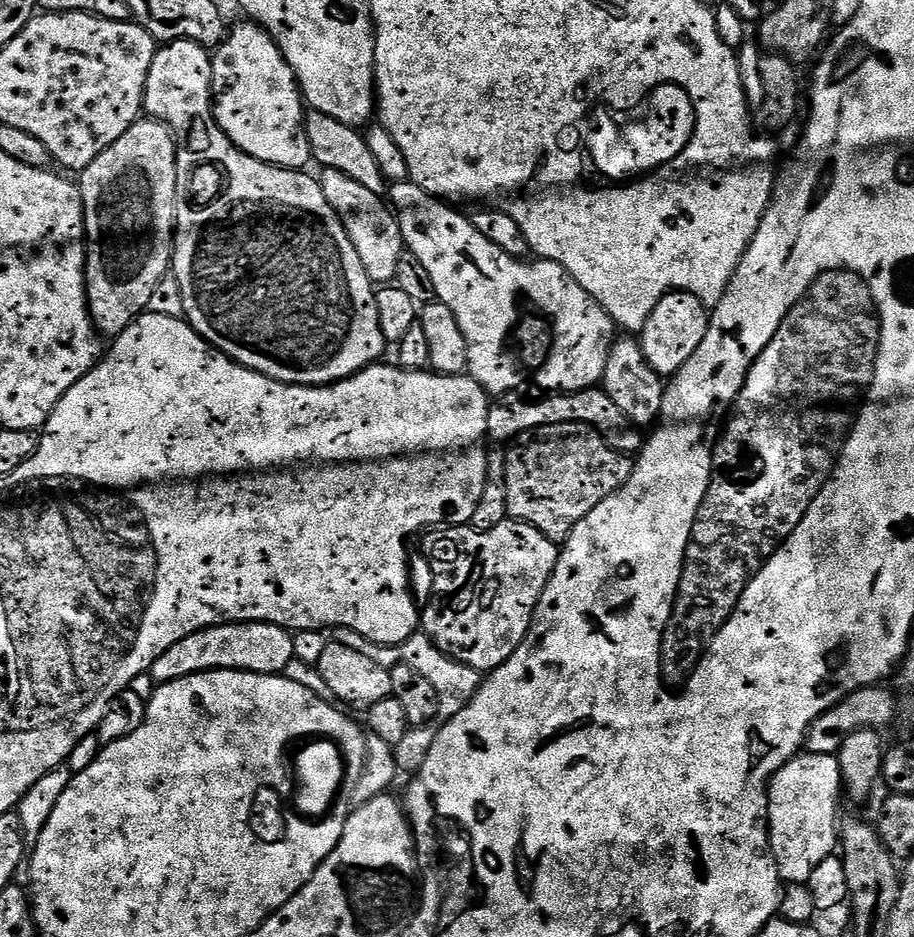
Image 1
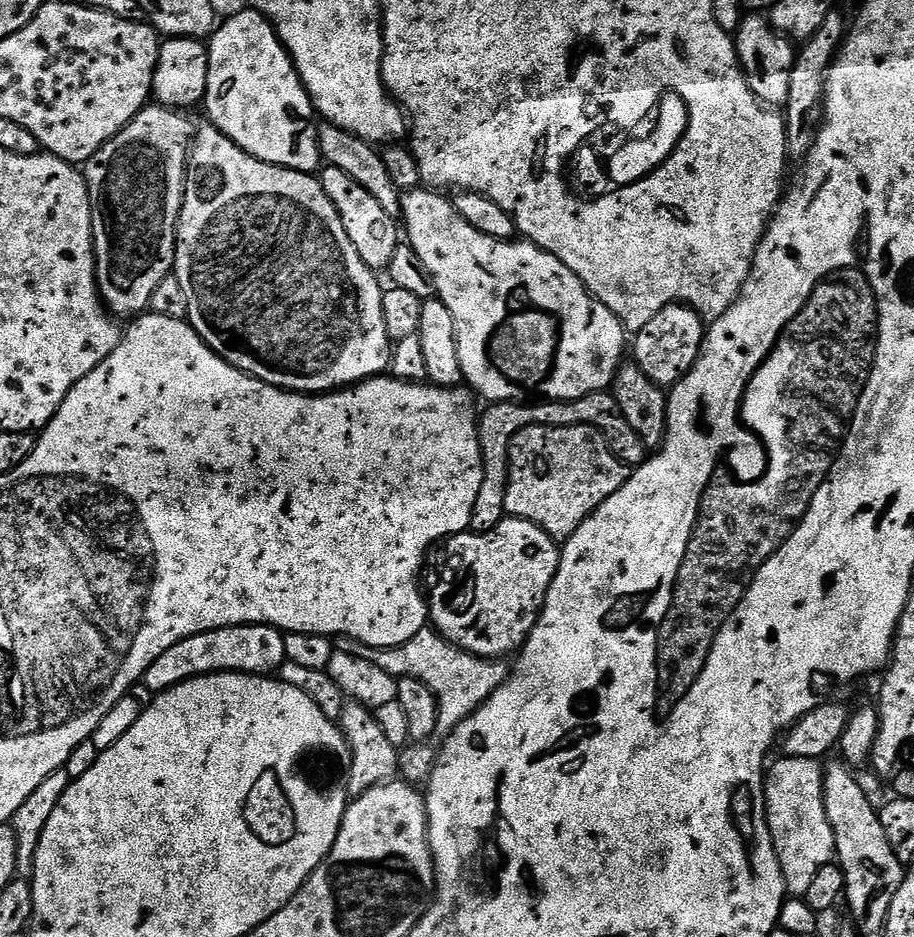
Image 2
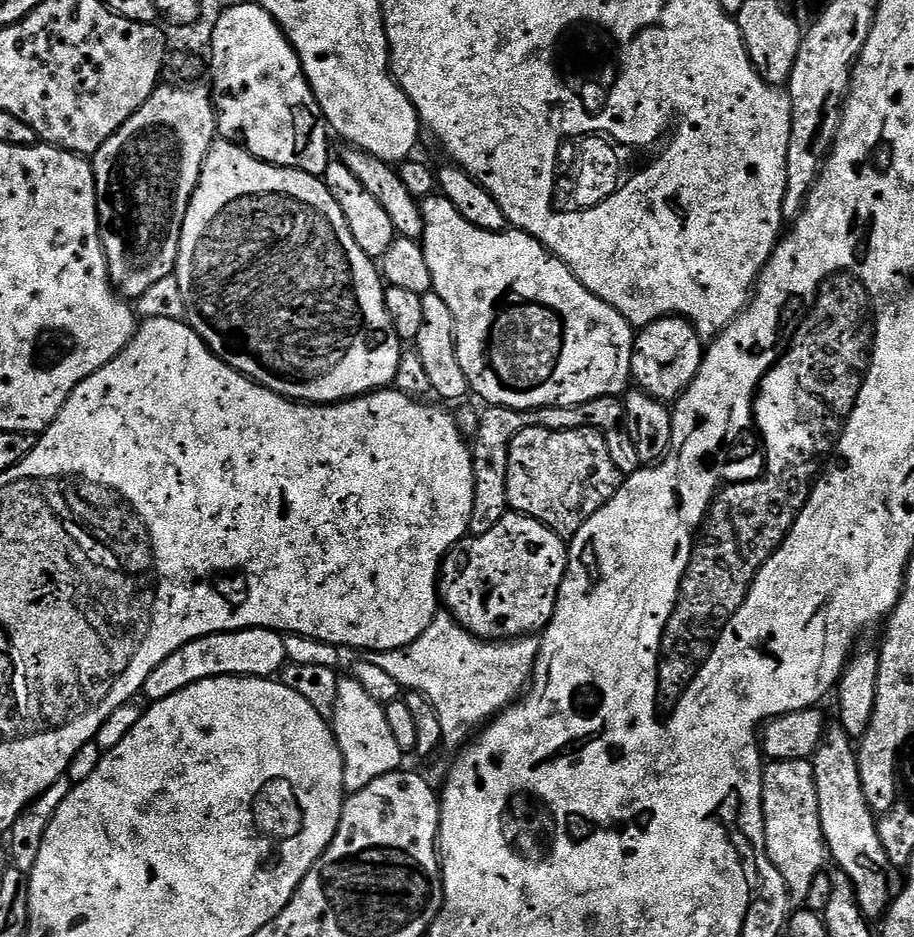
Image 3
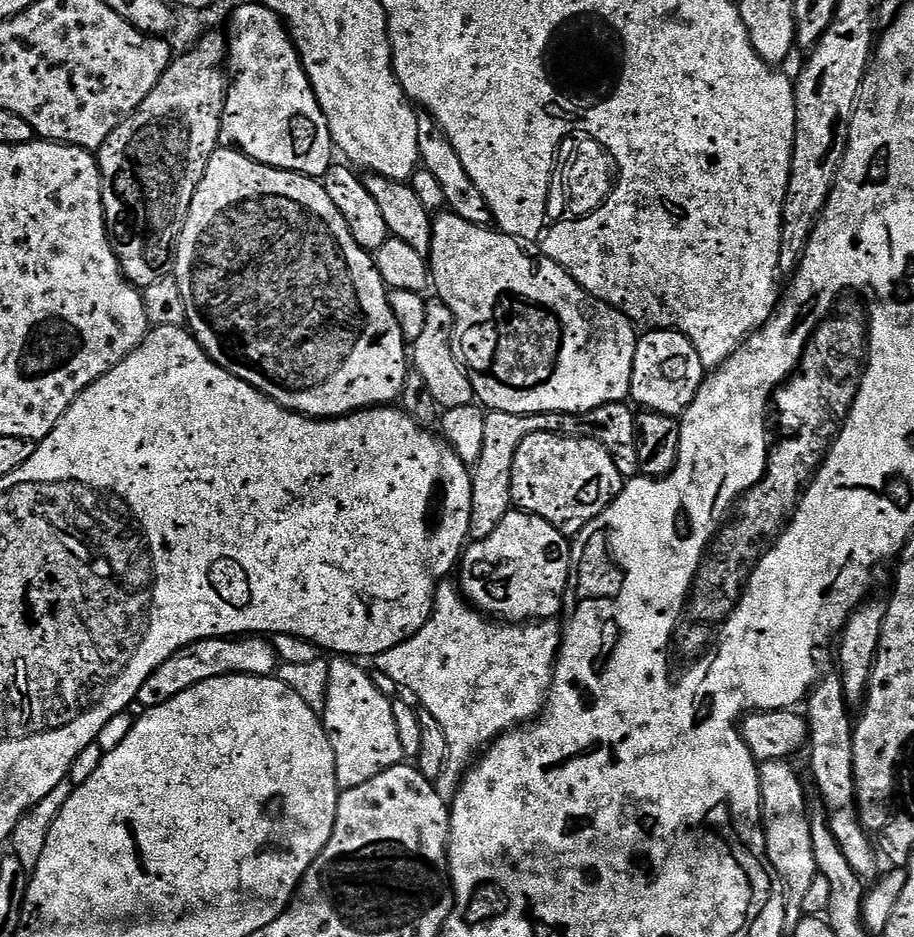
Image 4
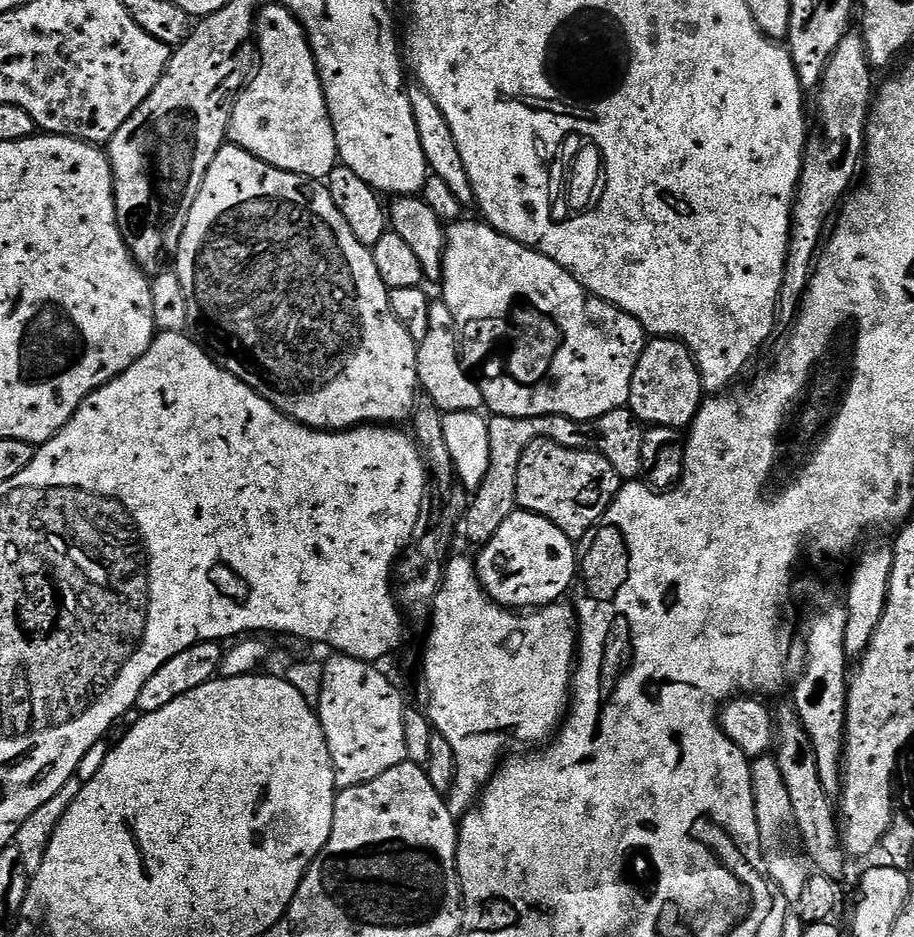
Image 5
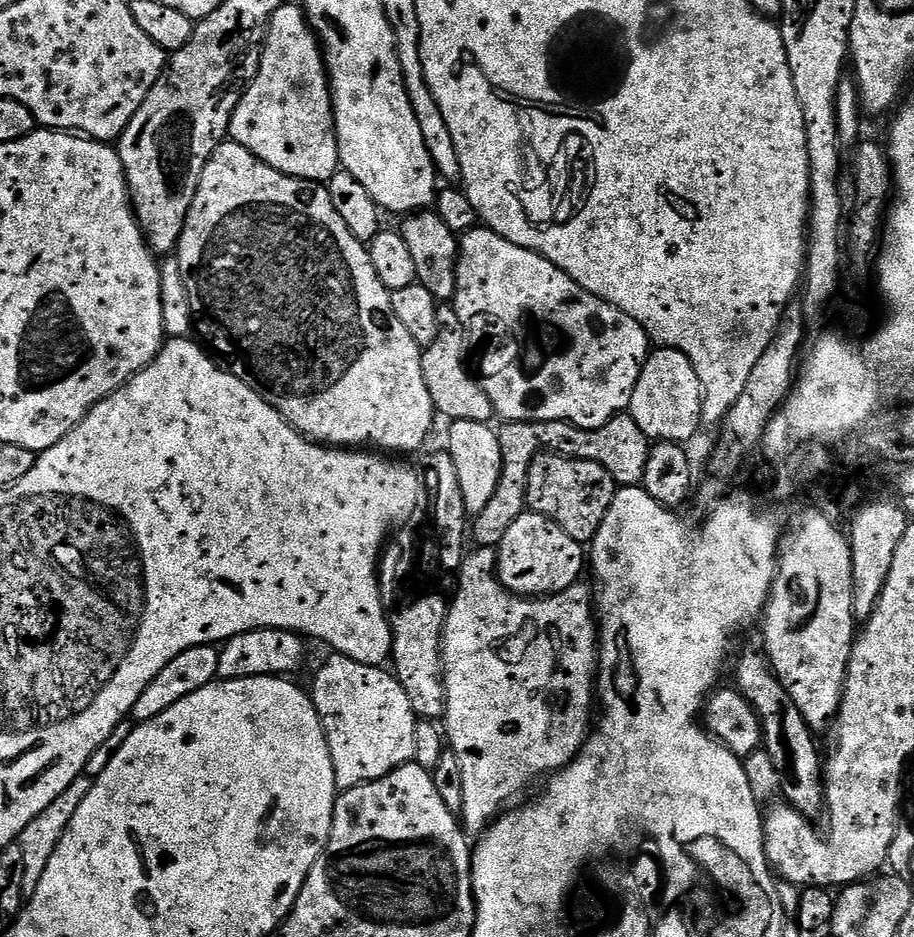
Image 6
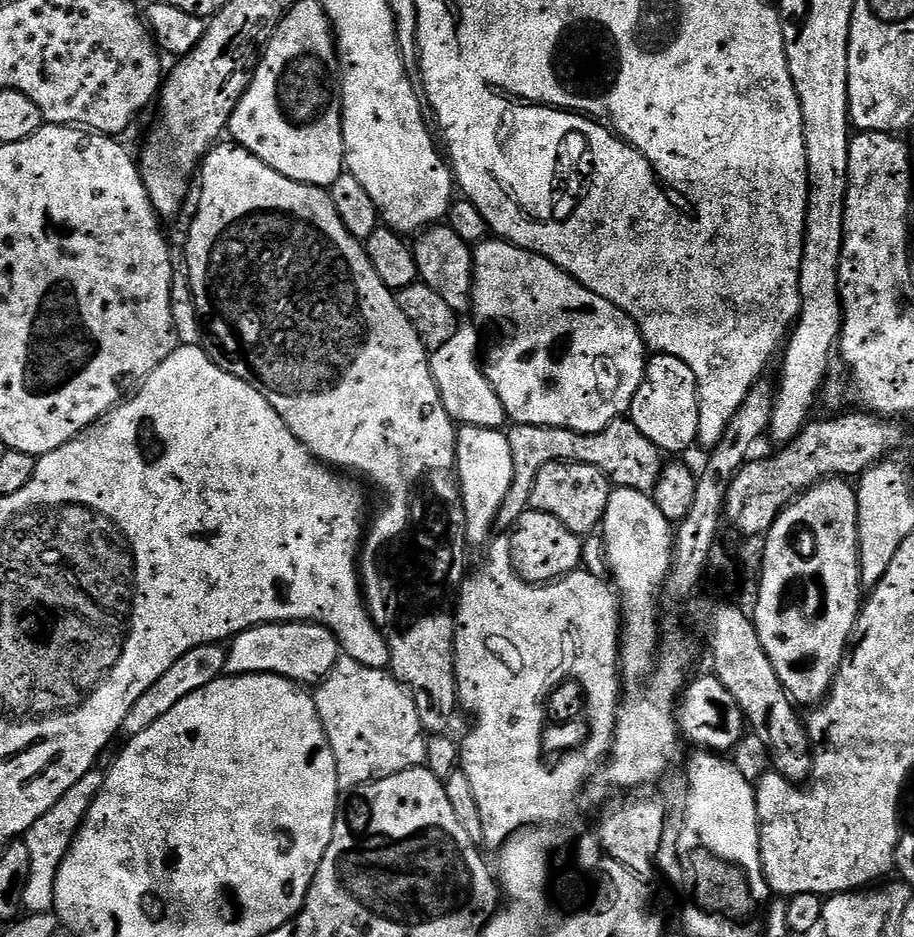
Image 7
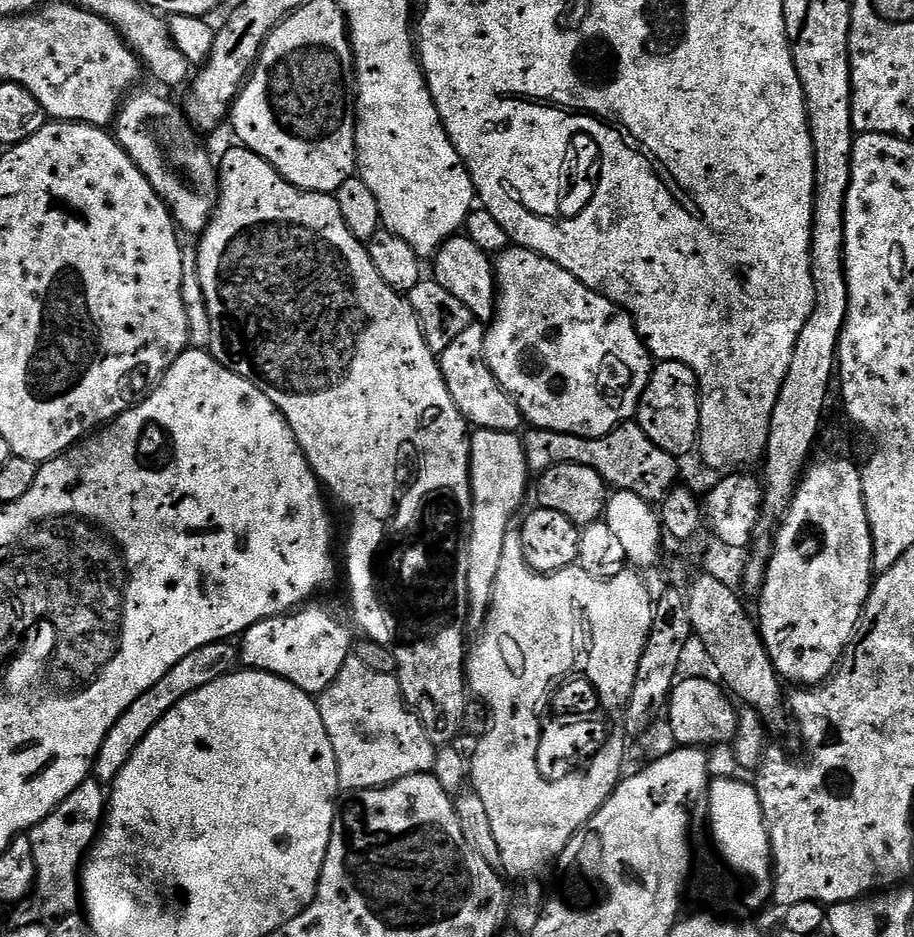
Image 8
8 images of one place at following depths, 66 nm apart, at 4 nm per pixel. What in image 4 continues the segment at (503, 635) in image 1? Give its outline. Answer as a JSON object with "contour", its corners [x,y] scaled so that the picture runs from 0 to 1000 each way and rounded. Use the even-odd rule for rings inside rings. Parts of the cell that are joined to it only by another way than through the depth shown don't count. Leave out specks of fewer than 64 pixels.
{"contour":[[[561,544],[545,557],[545,566],[536,574],[516,576],[509,584],[501,602],[501,628],[515,648],[533,655],[544,657],[547,664],[590,664],[612,658],[617,649],[617,631],[623,631],[628,615],[626,582],[602,557],[579,546]]]}

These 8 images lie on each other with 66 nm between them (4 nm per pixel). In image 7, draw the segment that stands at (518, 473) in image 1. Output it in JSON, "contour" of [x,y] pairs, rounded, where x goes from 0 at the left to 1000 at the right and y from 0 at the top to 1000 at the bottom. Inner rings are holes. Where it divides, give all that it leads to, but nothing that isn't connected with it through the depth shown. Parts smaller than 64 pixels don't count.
{"contour":[[[607,491],[604,495],[593,497],[589,502],[589,506],[582,509],[582,526],[580,527],[580,542],[584,546],[596,546],[606,553],[611,553],[611,557],[615,557],[615,561],[619,561],[625,568],[631,572],[642,573],[642,568],[648,568],[658,562],[661,550],[663,549],[663,540],[665,533],[670,530],[672,521],[667,515],[665,507],[659,502],[654,502],[644,495],[623,495],[619,491]]]}

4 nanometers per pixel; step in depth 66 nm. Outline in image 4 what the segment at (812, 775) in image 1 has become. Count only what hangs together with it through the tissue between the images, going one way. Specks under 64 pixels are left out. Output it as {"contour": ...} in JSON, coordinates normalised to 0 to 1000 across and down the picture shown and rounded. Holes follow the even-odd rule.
{"contour":[[[848,811],[832,815],[832,860],[836,882],[836,898],[840,904],[840,919],[849,934],[858,940],[860,964],[858,970],[863,980],[880,977],[877,958],[886,951],[886,941],[895,933],[891,914],[891,899],[886,892],[886,853],[863,812]]]}

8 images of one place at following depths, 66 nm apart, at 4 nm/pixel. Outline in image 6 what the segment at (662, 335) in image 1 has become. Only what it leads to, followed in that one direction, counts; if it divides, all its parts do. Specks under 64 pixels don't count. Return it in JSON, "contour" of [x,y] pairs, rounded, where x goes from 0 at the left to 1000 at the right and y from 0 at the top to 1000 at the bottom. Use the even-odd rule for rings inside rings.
{"contour":[[[719,370],[705,387],[686,439],[694,450],[698,450],[702,463],[707,463],[710,471],[731,471],[745,475],[752,472],[768,457],[770,443],[770,413],[753,379],[741,371]]]}

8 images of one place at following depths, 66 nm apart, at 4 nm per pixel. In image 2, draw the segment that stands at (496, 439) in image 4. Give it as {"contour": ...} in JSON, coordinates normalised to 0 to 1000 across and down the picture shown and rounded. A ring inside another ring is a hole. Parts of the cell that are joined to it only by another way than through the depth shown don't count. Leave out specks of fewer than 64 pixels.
{"contour":[[[662,416],[641,420],[631,427],[602,427],[598,429],[543,429],[530,441],[524,441],[525,472],[532,479],[532,490],[528,492],[527,511],[523,523],[523,536],[516,538],[515,567],[524,570],[543,564],[554,553],[554,523],[556,522],[556,475],[560,465],[567,463],[580,453],[596,453],[597,455],[628,455],[640,453],[653,457],[661,465],[661,471],[677,490],[688,497],[699,497],[707,490],[707,477],[704,469],[694,461],[685,448],[685,443],[677,436],[671,419]]]}

